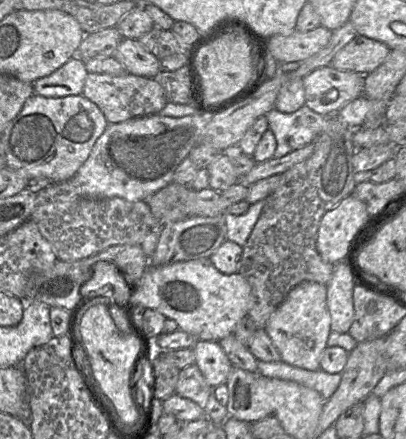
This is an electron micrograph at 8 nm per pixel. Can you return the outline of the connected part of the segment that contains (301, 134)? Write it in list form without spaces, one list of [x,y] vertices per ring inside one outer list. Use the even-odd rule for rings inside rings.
[[[303,105],[293,113],[282,113],[276,108],[273,108],[266,113],[265,116],[277,143],[273,155],[274,158],[282,158],[295,150],[305,147],[312,143],[320,133],[328,128],[328,116],[316,113],[306,105]]]

